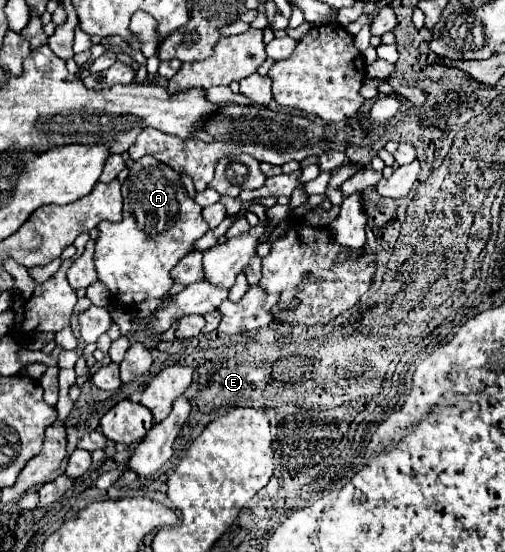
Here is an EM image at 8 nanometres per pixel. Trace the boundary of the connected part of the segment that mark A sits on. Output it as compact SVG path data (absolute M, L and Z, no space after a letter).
M150 155L134 163L128 179L122 183L122 197L124 197L124 211L126 211L124 219L120 223L98 225L100 235L96 239L96 253L94 253L98 279L108 287L110 295L120 305L138 305L148 299L166 297L170 287L174 285L170 271L178 265L182 257L194 251L194 243L210 229L208 223L202 219L202 207L188 197L178 173Z

